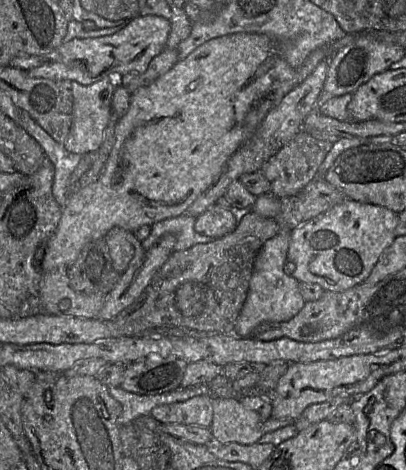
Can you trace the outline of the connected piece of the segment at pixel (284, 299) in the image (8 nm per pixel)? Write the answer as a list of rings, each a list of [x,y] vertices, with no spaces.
[[[289,227],[280,228],[277,235],[267,240],[257,253],[247,298],[236,320],[234,334],[250,337],[253,330],[263,322],[285,322],[292,319],[303,308],[306,301],[299,289],[300,282],[284,273],[287,261],[291,231]]]

